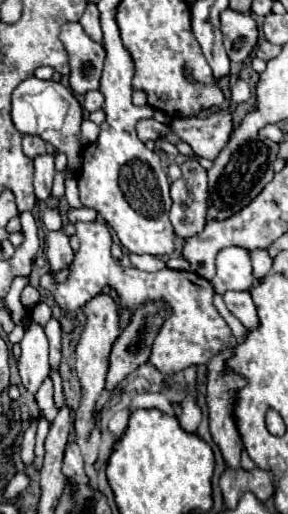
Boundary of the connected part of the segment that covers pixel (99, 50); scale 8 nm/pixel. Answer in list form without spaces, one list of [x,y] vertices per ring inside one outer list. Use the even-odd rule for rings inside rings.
[[[67,22],[61,30],[61,42],[71,58],[69,86],[75,94],[85,94],[99,88],[99,78],[103,70],[105,50],[101,44],[93,42],[79,22]]]

